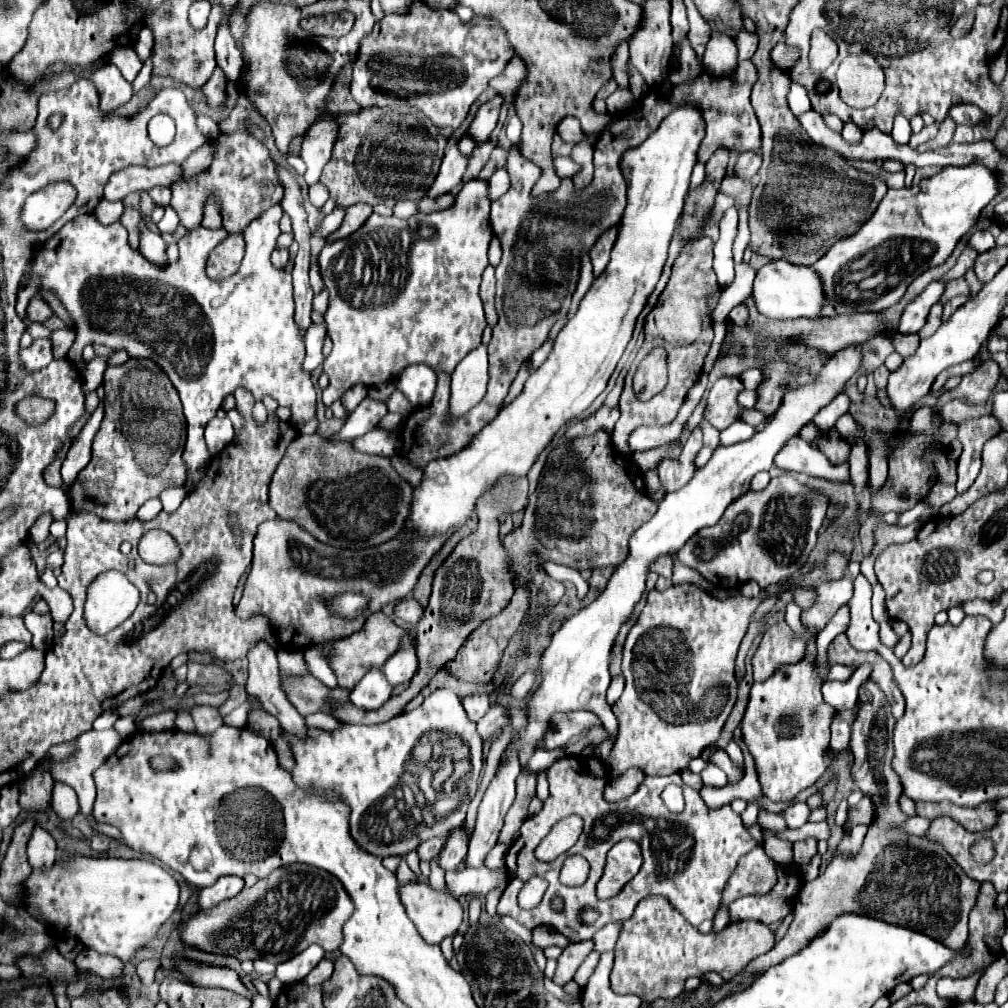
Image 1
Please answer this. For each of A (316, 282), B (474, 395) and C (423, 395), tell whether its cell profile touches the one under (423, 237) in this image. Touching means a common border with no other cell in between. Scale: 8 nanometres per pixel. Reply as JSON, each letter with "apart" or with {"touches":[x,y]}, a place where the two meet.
{"A":{"touches":[320,274]},"B":{"touches":[464,357]},"C":{"touches":[416,363]}}

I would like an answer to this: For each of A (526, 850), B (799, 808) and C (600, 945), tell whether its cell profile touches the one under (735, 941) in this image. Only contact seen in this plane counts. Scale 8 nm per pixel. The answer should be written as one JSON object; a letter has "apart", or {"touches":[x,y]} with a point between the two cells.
{"A":{"touches":[670,902]},"B":"apart","C":{"touches":[619,936]}}

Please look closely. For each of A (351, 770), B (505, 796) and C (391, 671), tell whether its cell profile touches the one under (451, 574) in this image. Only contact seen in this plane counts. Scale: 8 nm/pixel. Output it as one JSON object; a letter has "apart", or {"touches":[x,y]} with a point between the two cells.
{"A":{"touches":[374,723]},"B":"apart","C":{"touches":[417,662]}}

